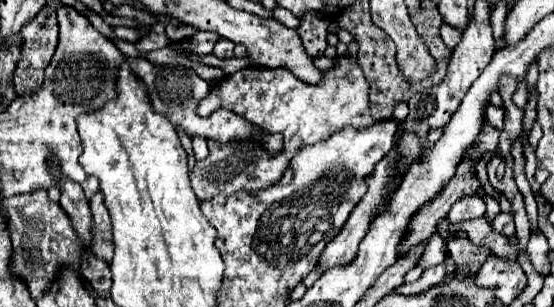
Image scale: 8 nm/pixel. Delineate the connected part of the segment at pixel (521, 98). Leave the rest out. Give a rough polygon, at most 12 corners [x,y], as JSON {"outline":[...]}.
{"outline":[[527,77],[518,84],[512,101],[522,111],[527,102]]}

